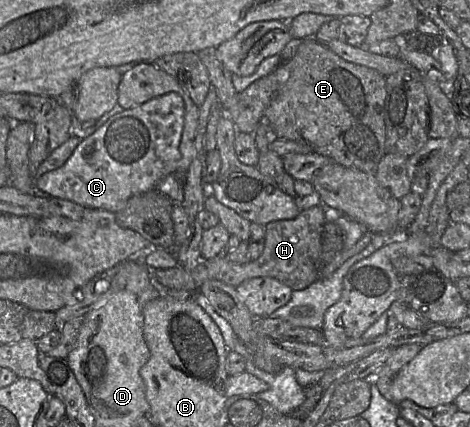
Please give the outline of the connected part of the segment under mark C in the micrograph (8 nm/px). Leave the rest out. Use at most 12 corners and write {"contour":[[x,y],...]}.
{"contour":[[175,92],[110,117],[35,189],[123,209],[179,170]]}

